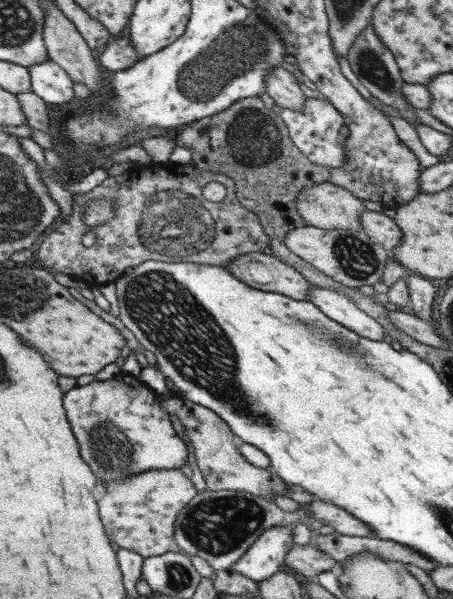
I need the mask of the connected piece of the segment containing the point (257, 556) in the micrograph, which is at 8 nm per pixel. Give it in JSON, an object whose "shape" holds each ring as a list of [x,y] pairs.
{"shape":[[[290,523],[265,531],[232,570],[257,583],[273,578],[281,572],[287,554],[296,545],[296,527],[297,523]]]}

